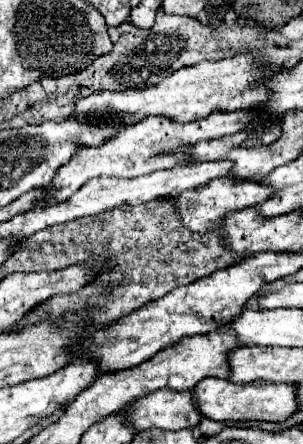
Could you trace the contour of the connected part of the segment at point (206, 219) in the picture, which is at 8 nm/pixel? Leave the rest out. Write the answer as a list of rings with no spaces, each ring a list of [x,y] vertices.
[[[224,176],[220,180],[212,180],[212,184],[206,184],[204,188],[182,192],[180,196],[174,196],[172,202],[176,204],[174,212],[180,216],[182,226],[188,228],[188,230],[192,230],[192,232],[204,234],[204,232],[216,230],[220,218],[226,212],[256,206],[256,204],[264,202],[268,196],[272,196],[272,188],[268,188],[268,186],[262,186],[262,184],[250,182],[250,180],[234,180],[234,178]]]

